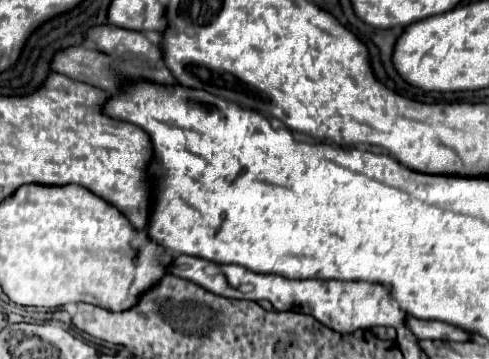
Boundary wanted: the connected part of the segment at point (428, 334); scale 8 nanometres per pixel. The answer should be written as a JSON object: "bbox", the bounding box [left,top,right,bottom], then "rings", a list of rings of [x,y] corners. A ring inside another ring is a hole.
{"bbox":[405,316,471,342],"rings":[[[407,316],[405,326],[419,340],[455,340],[455,342],[471,340],[471,336],[465,336],[461,328],[453,328],[451,324],[441,324],[437,320],[417,320],[413,316]]]}

